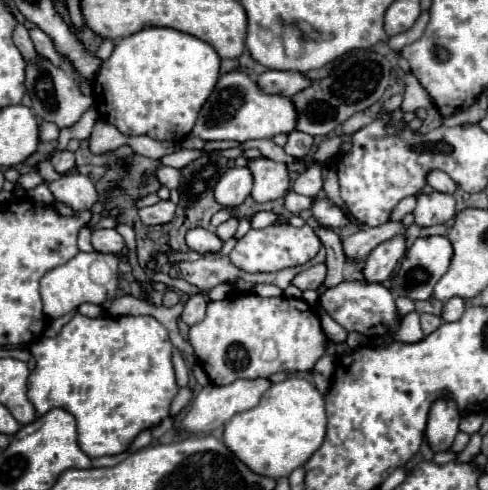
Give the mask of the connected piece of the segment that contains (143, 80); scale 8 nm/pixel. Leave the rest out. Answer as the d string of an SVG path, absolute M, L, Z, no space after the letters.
M145 28L115 44L107 62L101 64L93 80L95 110L103 120L127 136L149 136L159 142L181 144L189 136L201 106L207 102L219 78L219 54L207 42L175 28Z

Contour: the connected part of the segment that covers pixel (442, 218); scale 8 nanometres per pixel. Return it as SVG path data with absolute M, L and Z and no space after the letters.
M431 192L417 194L417 208L413 210L415 224L419 226L435 226L443 224L455 216L455 200L451 194Z

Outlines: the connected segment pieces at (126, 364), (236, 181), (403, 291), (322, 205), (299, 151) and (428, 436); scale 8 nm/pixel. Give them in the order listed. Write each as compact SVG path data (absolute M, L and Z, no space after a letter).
M75 314L55 338L39 338L29 350L37 362L28 379L27 395L31 404L37 414L45 414L57 406L69 410L77 420L77 442L89 458L123 452L141 430L153 428L169 416L171 400L179 390L171 360L173 344L163 324L151 316L87 318Z
M231 168L227 170L215 186L215 200L223 208L237 208L245 202L253 186L253 176L249 168Z
M429 236L429 238L417 238L415 244L409 248L405 260L401 262L399 274L393 276L393 296L407 296L411 300L427 300L433 296L435 284L441 280L441 276L449 270L453 258L453 246L447 236Z
M327 198L317 200L311 210L313 210L313 216L317 218L317 222L327 226L327 228L343 228L343 226L347 226L351 222L349 216L343 212L343 208L329 202Z
M299 130L291 132L291 134L287 136L287 144L283 146L283 150L285 150L289 156L295 156L295 158L307 156L311 148L313 148L313 136L301 134Z
M437 400L431 406L429 422L425 430L425 440L429 442L433 452L445 452L451 448L455 434L459 432L461 414L455 408L453 400Z

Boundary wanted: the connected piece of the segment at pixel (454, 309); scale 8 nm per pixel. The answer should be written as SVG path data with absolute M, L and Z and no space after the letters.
M451 298L451 300L445 302L443 312L441 312L441 318L443 318L445 322L455 322L455 320L461 318L463 310L465 310L465 302L463 302L461 298Z

